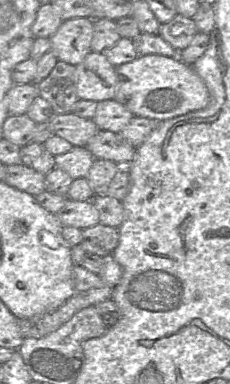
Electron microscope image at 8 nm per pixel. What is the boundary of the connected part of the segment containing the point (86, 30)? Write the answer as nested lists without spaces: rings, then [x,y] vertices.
[[[83,17],[65,20],[49,38],[51,50],[59,61],[76,66],[92,51],[93,35],[94,20]]]

